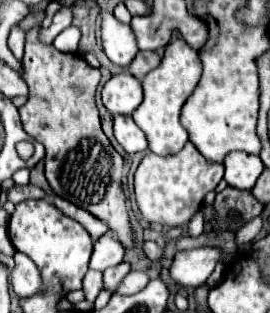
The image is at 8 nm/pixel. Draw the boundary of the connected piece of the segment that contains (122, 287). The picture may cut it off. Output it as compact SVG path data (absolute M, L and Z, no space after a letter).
M129 272L123 282L117 286L117 294L135 294L143 290L149 282L149 276L145 272Z

